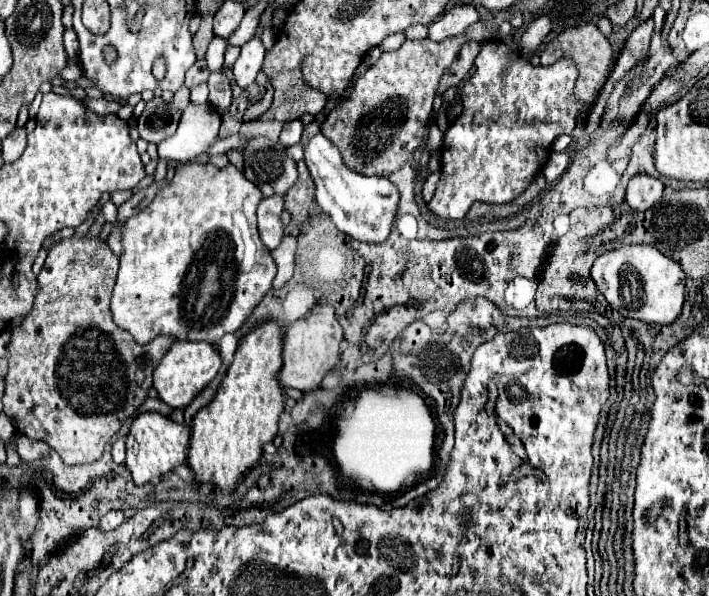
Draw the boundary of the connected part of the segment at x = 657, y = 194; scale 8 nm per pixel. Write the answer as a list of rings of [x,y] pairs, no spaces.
[[[634,175],[626,187],[626,201],[636,211],[650,209],[662,197],[664,185],[658,177]]]

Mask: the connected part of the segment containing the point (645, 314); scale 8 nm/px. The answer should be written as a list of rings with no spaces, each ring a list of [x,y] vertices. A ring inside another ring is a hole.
[[[624,245],[602,253],[594,261],[590,277],[594,279],[598,291],[606,297],[608,305],[622,317],[646,323],[670,323],[676,321],[682,311],[686,277],[674,259],[662,255],[652,245]]]

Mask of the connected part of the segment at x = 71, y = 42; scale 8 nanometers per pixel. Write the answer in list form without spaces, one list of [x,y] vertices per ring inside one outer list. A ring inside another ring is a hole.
[[[66,29],[64,33],[64,45],[66,45],[66,53],[72,61],[78,61],[78,39],[74,29]]]

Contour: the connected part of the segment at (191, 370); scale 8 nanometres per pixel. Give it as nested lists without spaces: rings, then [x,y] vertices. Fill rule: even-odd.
[[[174,341],[172,347],[164,353],[162,361],[154,369],[154,389],[158,391],[160,399],[176,407],[186,407],[220,371],[222,359],[220,353],[206,341]]]

